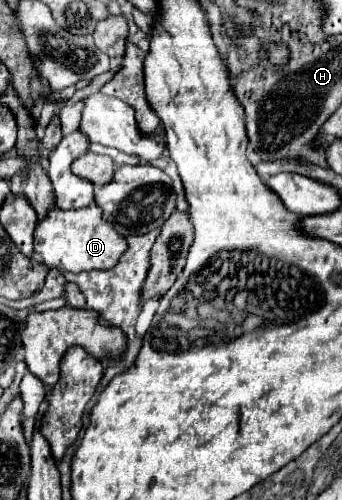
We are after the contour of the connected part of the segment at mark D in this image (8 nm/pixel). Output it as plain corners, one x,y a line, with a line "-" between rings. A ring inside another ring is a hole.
98,205
74,211
50,209
48,217
40,221
36,227
36,243
34,243
36,255
50,269
70,273
112,269
112,265
116,265
116,261
120,261
120,257
124,255
124,247
128,247
128,241
120,233
116,233
114,225
108,225
108,221
102,219

